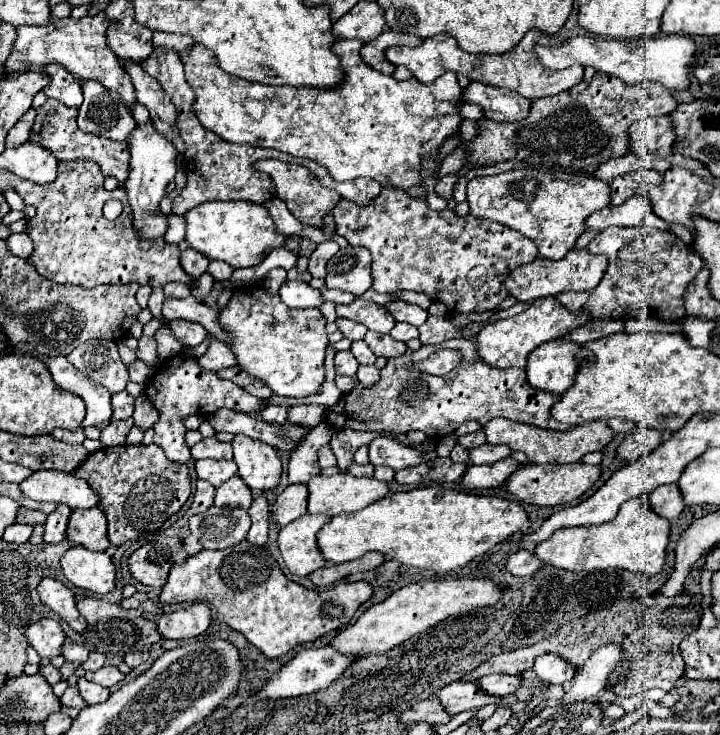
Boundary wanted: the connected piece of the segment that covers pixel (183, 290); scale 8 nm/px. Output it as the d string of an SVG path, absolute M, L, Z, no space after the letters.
M169 282L163 290L165 290L165 296L175 296L175 298L187 298L191 294L191 288L179 282Z

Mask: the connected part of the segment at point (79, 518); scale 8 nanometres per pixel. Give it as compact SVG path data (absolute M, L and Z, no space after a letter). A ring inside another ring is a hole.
M99 508L73 510L67 524L67 540L89 550L107 550L107 520Z

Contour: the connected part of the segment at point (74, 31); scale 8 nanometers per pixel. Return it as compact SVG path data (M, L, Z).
M99 12L97 16L83 16L79 20L75 20L71 16L59 18L59 20L45 24L45 26L19 26L17 38L13 42L13 50L3 64L5 72L13 74L13 72L19 72L19 70L31 66L31 64L55 62L55 64L65 66L75 78L93 78L93 80L101 82L105 88L119 92L125 108L133 110L133 106L137 104L135 88L133 88L129 76L125 74L125 70L121 68L119 58L115 56L115 52L107 44L107 38L105 38L107 26L109 26L109 22L103 12Z

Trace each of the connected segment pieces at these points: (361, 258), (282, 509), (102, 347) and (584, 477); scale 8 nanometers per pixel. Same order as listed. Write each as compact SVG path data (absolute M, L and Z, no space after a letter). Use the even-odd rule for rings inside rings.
M347 246L327 262L325 286L361 296L371 288L371 254L361 246Z
M289 484L273 504L273 520L283 528L307 512L307 486Z
M87 340L81 346L77 346L67 356L67 360L87 378L105 386L111 394L123 392L129 382L127 366L121 362L117 344L113 340Z
M581 462L563 464L563 466L561 464L545 464L545 466L525 464L509 476L507 492L527 504L561 506L561 504L569 504L571 500L579 498L585 490L589 490L595 484L595 480L599 478L599 474L601 474L599 466L589 466L589 464L581 464Z

